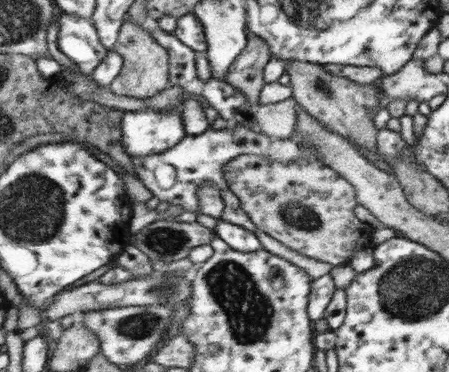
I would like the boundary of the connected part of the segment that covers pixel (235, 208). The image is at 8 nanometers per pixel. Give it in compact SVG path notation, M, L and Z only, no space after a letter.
M237 125L217 131L212 128L202 135L187 135L178 145L161 154L146 157L131 157L135 173L139 179L154 193L159 201L168 201L172 205L181 205L185 211L199 211L198 191L204 183L214 183L222 198L224 211L221 220L245 227L248 231L257 231L257 225L250 219L241 206L240 198L230 190L225 176L225 165L242 154L256 154L277 159L278 161L298 161L303 151L294 139L272 139L263 133L248 127Z

